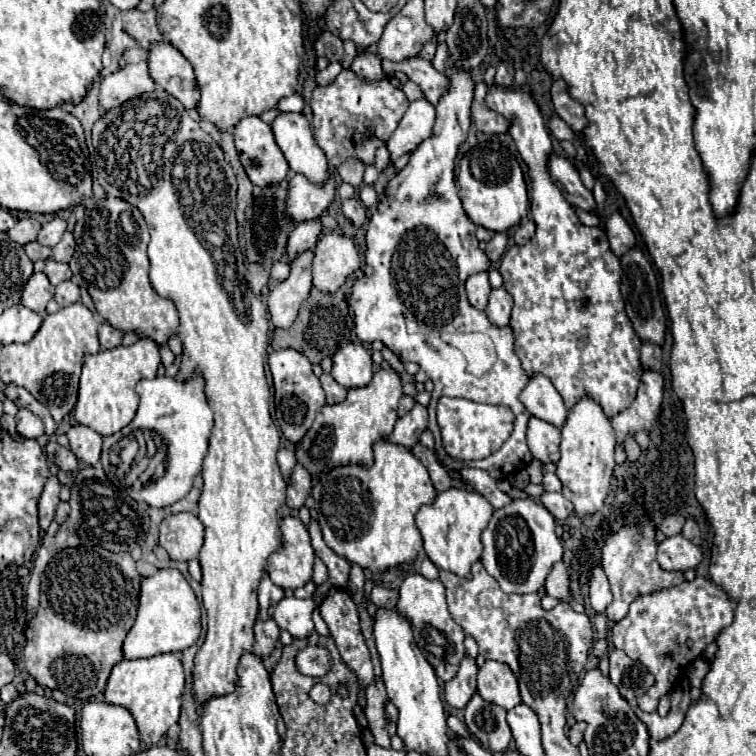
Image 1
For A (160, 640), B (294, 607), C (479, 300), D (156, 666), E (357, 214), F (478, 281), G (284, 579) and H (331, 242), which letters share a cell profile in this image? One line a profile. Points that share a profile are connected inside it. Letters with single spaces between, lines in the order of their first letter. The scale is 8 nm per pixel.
A
B
C F
D
E
G
H

